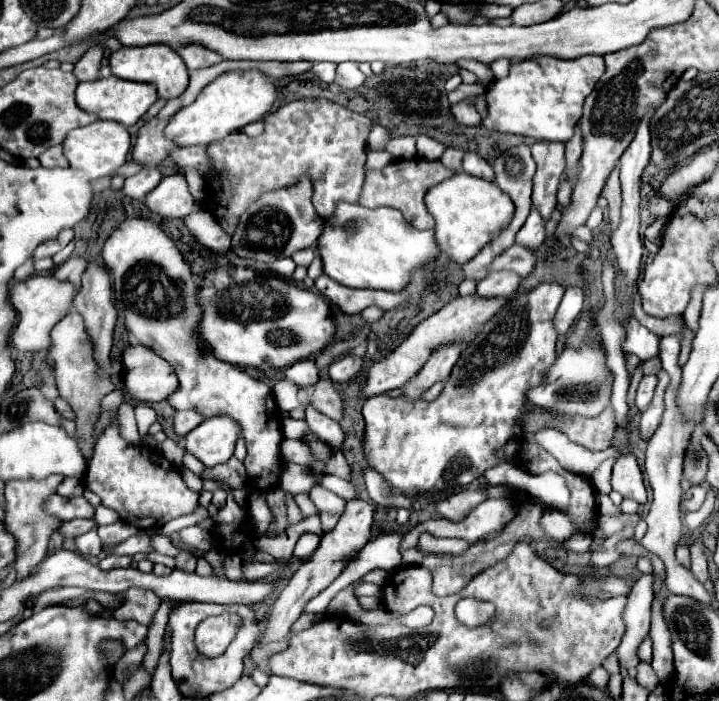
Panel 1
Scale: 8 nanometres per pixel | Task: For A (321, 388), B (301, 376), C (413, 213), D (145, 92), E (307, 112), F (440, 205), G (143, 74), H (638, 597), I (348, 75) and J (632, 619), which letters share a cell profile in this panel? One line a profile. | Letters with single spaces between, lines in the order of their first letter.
A
B
C
D
E
F
G
H J
I

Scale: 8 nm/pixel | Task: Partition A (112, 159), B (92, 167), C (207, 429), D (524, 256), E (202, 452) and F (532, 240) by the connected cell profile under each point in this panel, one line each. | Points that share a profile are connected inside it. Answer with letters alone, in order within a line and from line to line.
A B
C E
D
F

